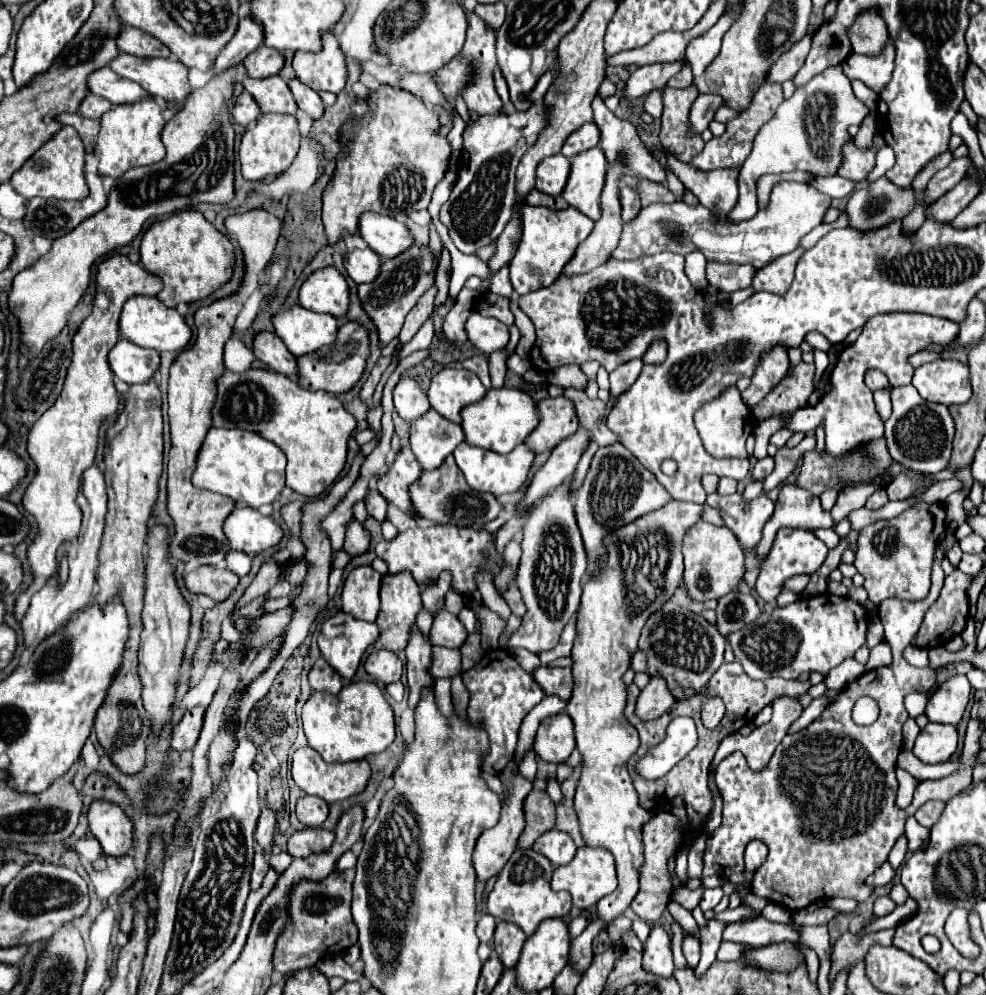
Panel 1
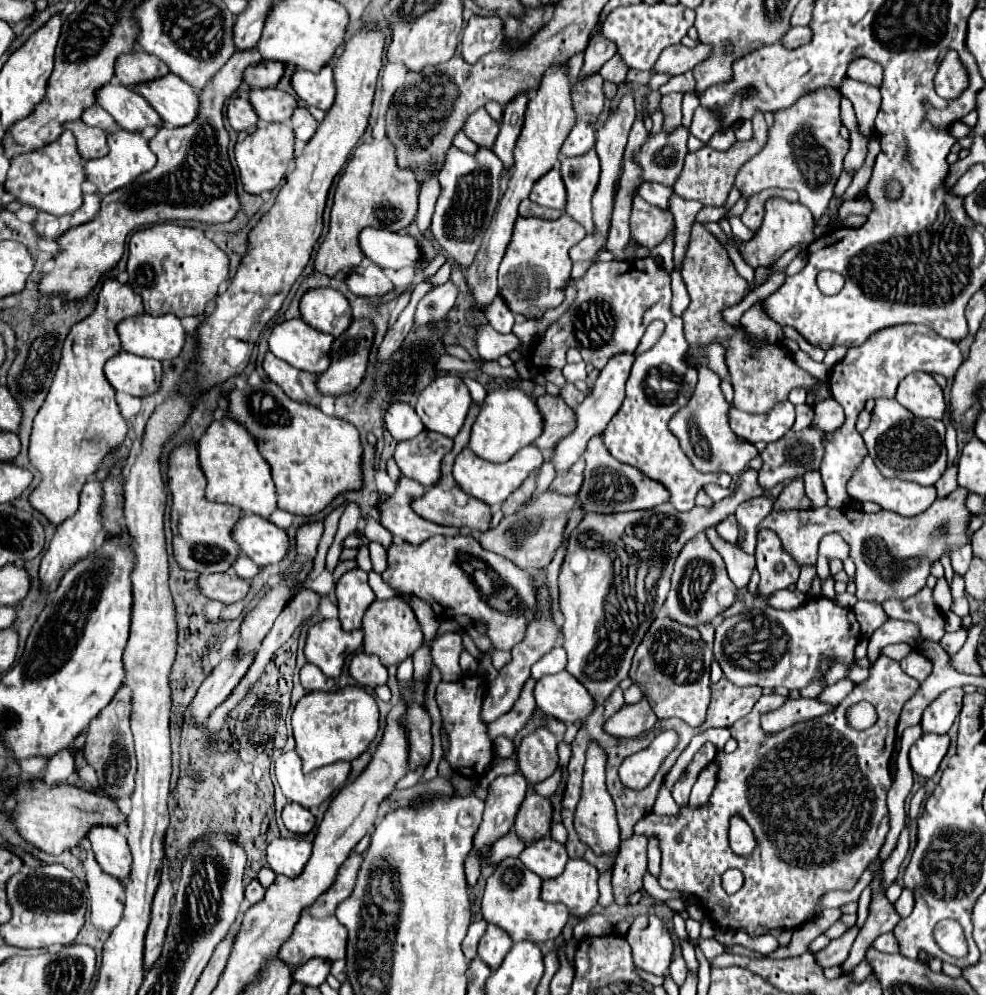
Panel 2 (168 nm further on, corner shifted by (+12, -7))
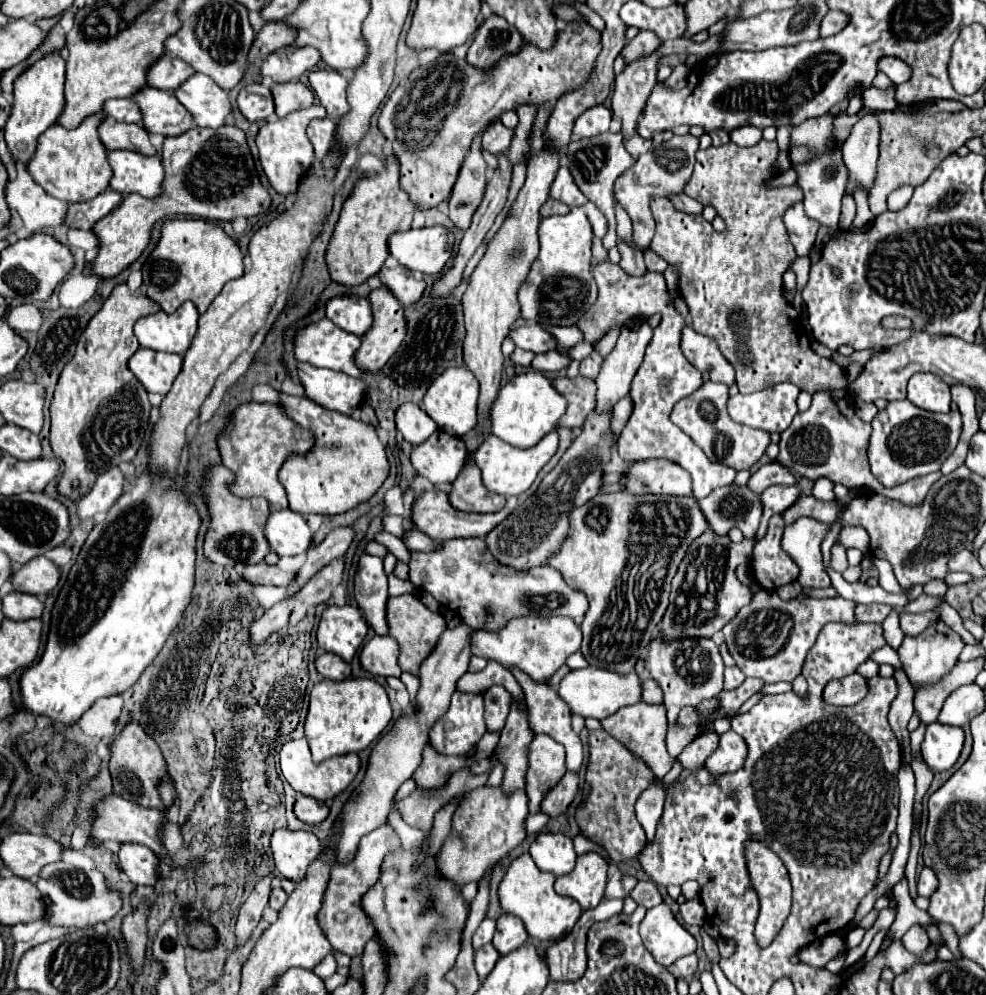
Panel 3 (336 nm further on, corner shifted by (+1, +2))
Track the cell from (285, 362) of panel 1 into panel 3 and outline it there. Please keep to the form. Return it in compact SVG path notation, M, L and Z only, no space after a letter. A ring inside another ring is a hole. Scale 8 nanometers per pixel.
M299 363L299 377L311 401L343 415L353 415L365 399L363 393L367 393L367 383L363 379L353 379L331 369Z

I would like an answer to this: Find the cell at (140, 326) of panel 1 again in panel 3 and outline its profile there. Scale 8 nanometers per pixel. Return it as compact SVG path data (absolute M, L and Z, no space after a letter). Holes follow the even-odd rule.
M185 301L175 313L159 311L135 323L135 335L141 347L183 355L197 333L197 307Z

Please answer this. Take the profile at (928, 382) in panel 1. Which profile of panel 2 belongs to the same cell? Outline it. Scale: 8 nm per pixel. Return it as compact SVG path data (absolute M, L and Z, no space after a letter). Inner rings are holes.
M912 372L908 374L896 392L896 400L904 404L914 416L920 418L942 418L946 412L946 400L942 388L930 374Z

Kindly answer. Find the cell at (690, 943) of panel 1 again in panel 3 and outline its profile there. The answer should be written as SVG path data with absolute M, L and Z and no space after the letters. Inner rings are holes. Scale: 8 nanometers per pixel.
M685 955L675 963L675 969L679 973L679 977L683 979L691 979L697 973L697 955Z

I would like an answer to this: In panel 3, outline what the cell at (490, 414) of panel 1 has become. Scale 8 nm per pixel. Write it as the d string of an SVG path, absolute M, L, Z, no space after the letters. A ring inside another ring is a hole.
M529 371L523 375L517 375L509 379L507 385L501 387L495 405L491 409L491 419L493 419L493 435L501 437L503 441L511 443L513 447L533 447L543 439L549 431L553 431L559 423L559 419L565 415L567 401L563 395L555 391L551 381L539 373L539 371Z

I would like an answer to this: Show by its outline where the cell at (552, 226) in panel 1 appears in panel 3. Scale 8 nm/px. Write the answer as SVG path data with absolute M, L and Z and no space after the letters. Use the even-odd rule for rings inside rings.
M591 202L581 207L571 209L563 217L545 217L539 225L539 243L541 251L527 281L519 289L521 317L539 325L553 327L571 327L591 305L597 301L597 285L591 273L591 243L593 229L587 219L585 207L591 207Z

